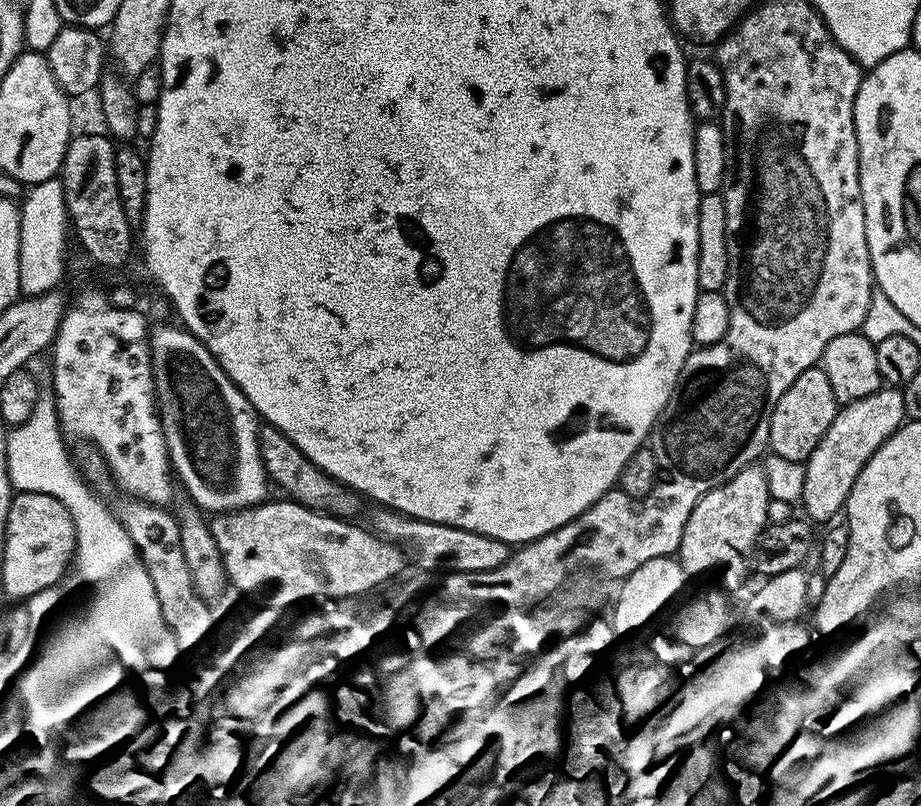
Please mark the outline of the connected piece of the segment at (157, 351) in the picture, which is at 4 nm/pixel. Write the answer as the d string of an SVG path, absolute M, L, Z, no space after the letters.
M183 327L160 328L151 333L152 367L156 378L156 406L164 425L168 459L175 475L184 483L187 495L208 514L252 508L265 503L269 495L270 477L260 457L261 421L256 407L242 390L226 375L222 366L197 336Z

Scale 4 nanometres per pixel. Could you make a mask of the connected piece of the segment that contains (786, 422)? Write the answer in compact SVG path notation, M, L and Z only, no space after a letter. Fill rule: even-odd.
M817 366L798 374L790 390L778 398L772 411L770 434L766 439L766 444L772 447L771 455L786 458L793 466L806 461L834 422L837 409L834 390L830 390L830 378L826 378L823 367Z

